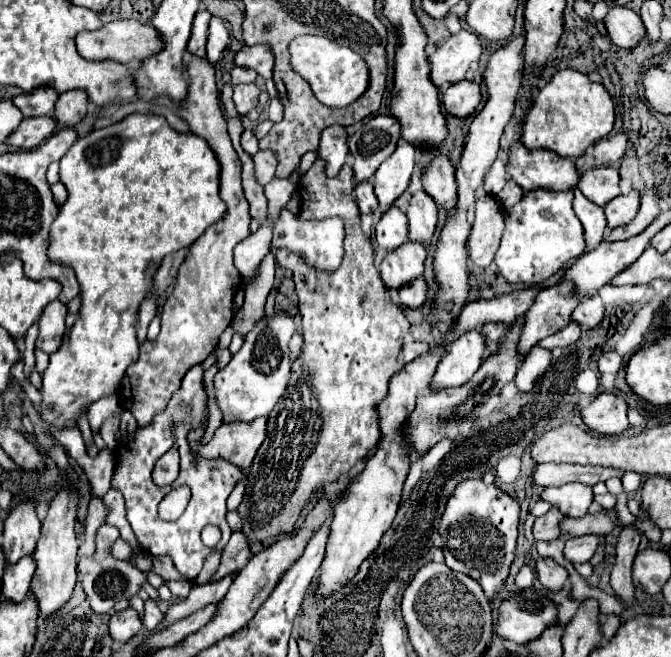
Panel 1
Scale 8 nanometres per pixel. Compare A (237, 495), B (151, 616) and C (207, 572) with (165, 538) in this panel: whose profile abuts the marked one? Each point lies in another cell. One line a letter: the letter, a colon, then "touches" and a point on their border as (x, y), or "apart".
A: touches (228, 496)
B: apart
C: touches (203, 563)

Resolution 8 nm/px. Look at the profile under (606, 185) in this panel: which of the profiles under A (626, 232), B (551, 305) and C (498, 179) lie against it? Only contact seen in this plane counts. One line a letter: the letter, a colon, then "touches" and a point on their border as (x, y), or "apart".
A: apart
B: apart
C: apart

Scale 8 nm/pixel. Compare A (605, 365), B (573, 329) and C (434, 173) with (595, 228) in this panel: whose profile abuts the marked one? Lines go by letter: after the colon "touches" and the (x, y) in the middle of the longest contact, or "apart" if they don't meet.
A: apart
B: apart
C: apart

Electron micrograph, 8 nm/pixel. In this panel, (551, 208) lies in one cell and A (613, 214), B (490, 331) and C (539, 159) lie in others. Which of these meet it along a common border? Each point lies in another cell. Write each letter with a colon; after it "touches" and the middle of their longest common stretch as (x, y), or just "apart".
A: apart
B: apart
C: touches (548, 189)

